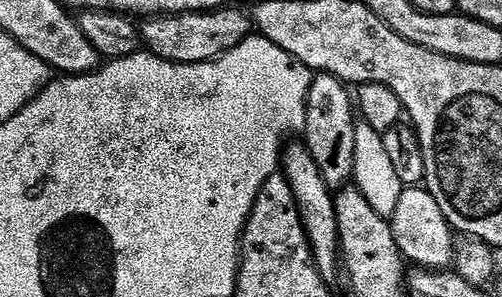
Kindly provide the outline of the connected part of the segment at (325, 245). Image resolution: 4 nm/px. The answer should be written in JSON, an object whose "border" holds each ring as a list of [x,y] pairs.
{"border":[[[287,145],[284,150],[284,173],[289,182],[294,200],[298,205],[298,214],[302,217],[302,228],[306,231],[306,241],[310,243],[314,265],[323,278],[333,279],[334,266],[339,265],[340,251],[338,248],[338,225],[336,224],[336,212],[334,211],[334,198],[327,187],[320,172],[316,168],[315,161],[306,151],[305,145]]]}

